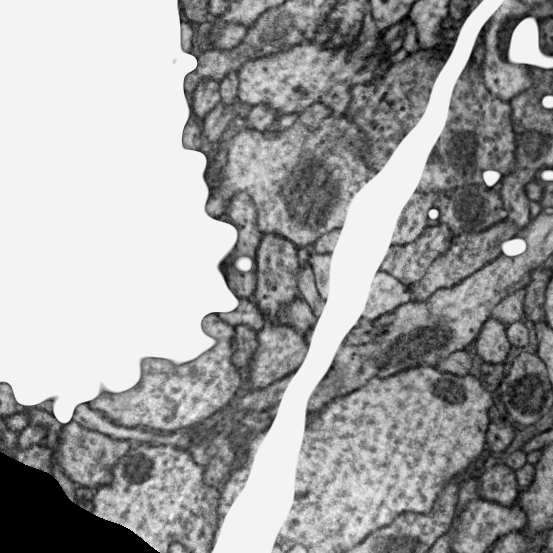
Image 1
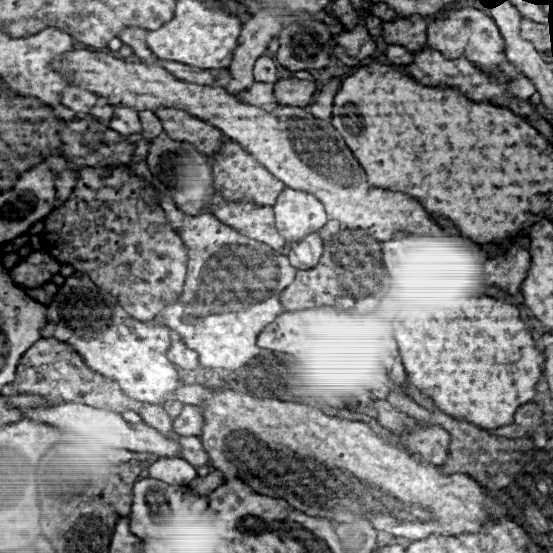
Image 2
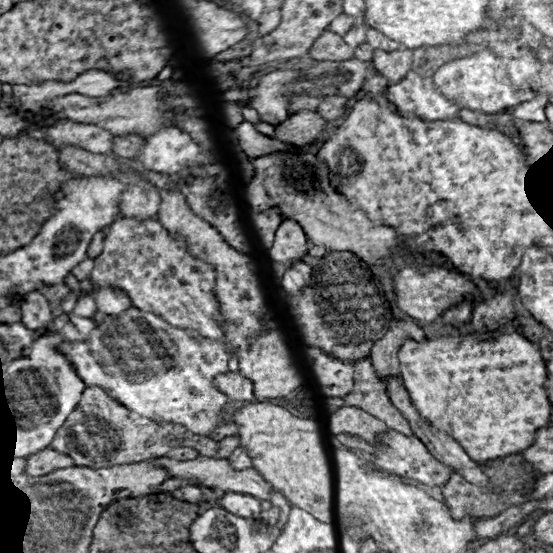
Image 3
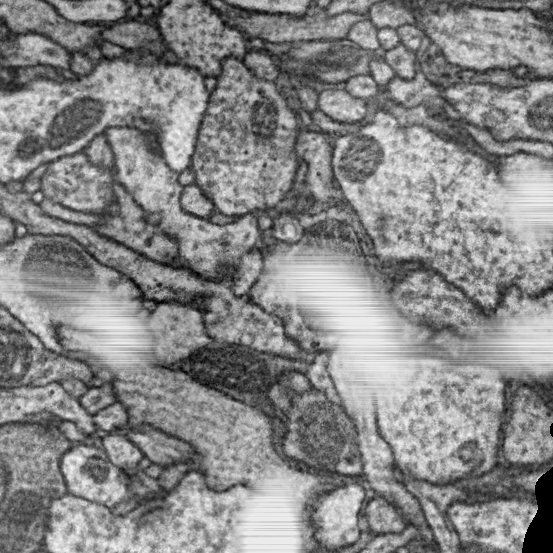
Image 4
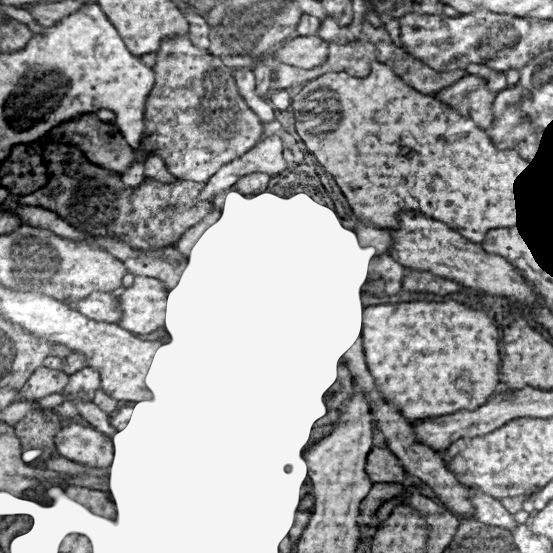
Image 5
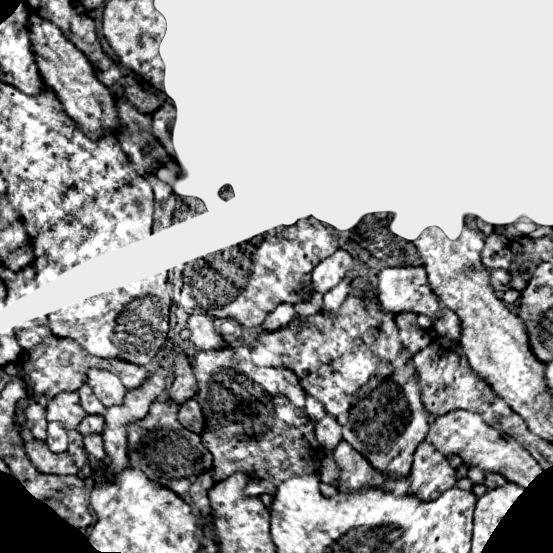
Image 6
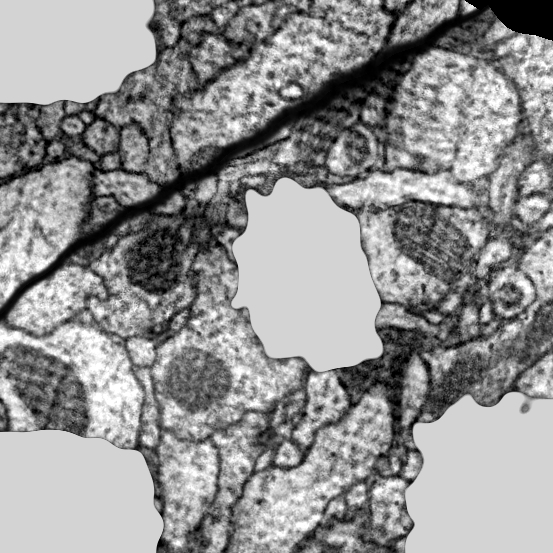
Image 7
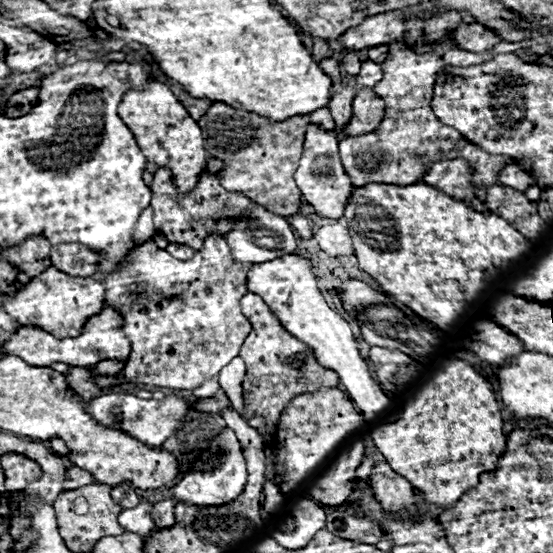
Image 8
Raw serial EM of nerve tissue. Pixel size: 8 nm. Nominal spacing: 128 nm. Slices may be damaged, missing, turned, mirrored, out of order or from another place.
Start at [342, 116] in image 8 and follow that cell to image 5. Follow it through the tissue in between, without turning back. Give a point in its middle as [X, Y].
[339, 5]

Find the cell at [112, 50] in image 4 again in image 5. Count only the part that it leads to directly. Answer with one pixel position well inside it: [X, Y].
[18, 14]

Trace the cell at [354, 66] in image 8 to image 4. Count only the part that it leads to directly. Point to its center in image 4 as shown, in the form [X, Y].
[388, 38]

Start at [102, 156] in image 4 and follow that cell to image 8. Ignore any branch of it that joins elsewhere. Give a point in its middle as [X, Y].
[184, 320]

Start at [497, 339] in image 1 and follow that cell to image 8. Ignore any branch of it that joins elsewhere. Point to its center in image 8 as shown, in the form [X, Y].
[367, 110]

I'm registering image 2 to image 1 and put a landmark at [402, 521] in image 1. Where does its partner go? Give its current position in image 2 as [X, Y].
[486, 93]

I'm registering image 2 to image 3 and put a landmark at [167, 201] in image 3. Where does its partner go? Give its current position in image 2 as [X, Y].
[129, 164]

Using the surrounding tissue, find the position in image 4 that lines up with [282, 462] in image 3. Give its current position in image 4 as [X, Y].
[174, 421]

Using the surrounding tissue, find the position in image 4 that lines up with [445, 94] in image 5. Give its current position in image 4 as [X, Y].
[489, 166]

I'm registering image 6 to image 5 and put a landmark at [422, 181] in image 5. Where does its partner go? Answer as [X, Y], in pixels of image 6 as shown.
[75, 186]

